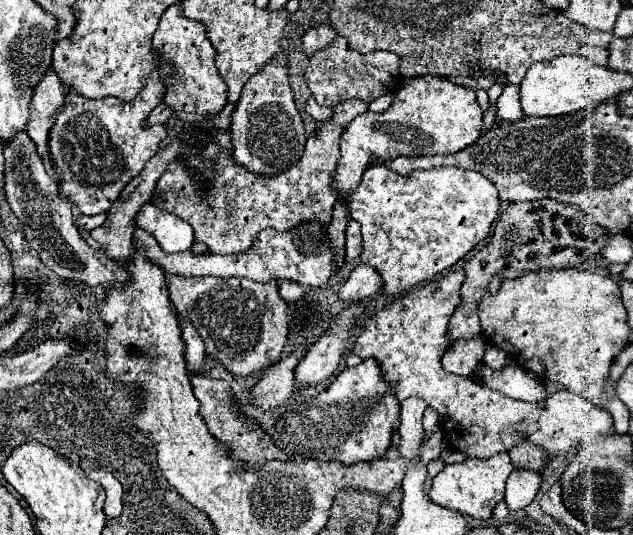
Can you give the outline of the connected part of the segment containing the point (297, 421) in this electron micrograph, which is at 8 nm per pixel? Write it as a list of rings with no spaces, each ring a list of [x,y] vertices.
[[[371,359],[361,361],[357,367],[347,367],[341,371],[335,381],[329,385],[327,391],[319,393],[311,399],[311,403],[303,403],[297,409],[289,409],[283,417],[277,419],[277,429],[281,433],[281,441],[295,453],[303,455],[305,459],[321,459],[321,461],[343,461],[343,463],[357,463],[383,457],[387,447],[391,445],[393,427],[399,425],[399,401],[395,399],[389,385],[381,379],[381,371],[377,363]]]

